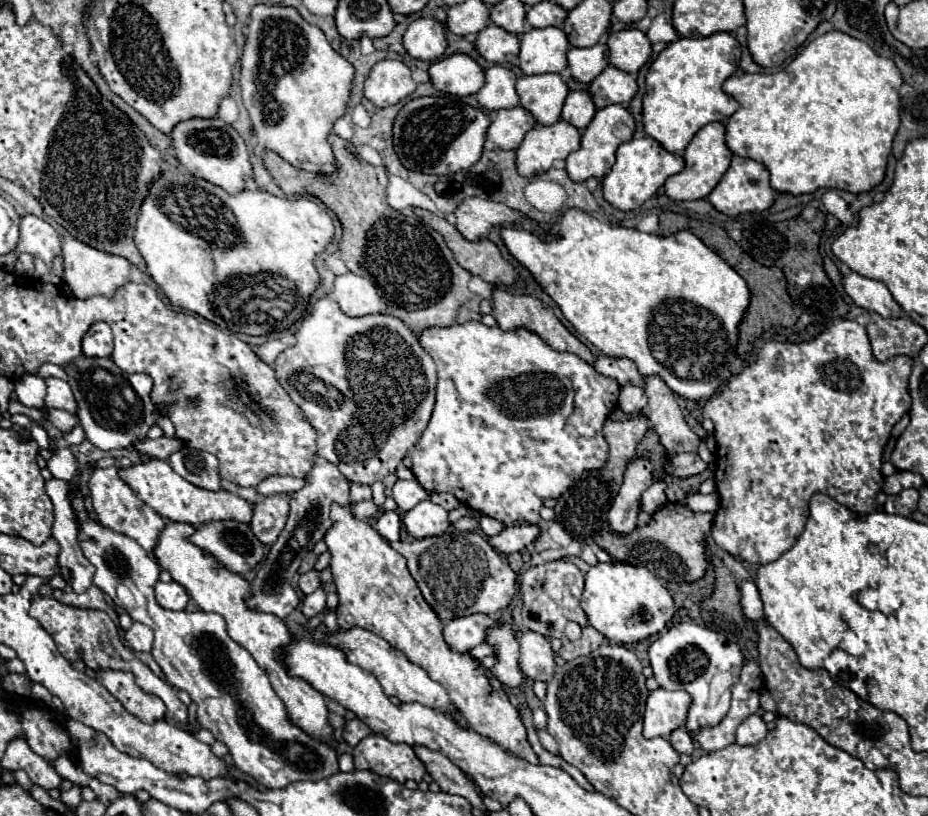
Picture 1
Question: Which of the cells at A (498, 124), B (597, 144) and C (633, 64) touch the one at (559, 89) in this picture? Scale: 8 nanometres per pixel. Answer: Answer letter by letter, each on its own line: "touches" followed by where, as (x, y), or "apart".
A: touches (529, 113)
B: apart
C: apart

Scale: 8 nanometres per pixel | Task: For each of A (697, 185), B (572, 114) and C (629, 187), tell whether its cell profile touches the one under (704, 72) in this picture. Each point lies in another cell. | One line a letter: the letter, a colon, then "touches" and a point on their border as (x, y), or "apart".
A: touches (699, 130)
B: apart
C: touches (661, 145)

